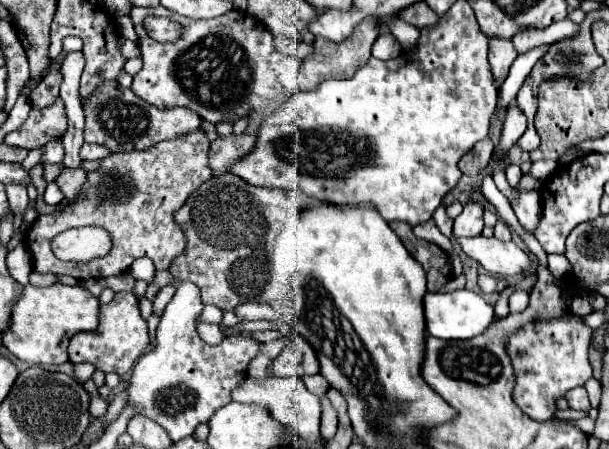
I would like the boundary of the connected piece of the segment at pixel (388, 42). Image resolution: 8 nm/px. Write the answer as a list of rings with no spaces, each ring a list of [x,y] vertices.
[[[390,32],[380,34],[380,38],[376,40],[376,44],[372,48],[372,56],[380,58],[380,60],[396,58],[396,56],[400,56],[400,52],[402,52],[402,46],[398,44],[398,40]]]

